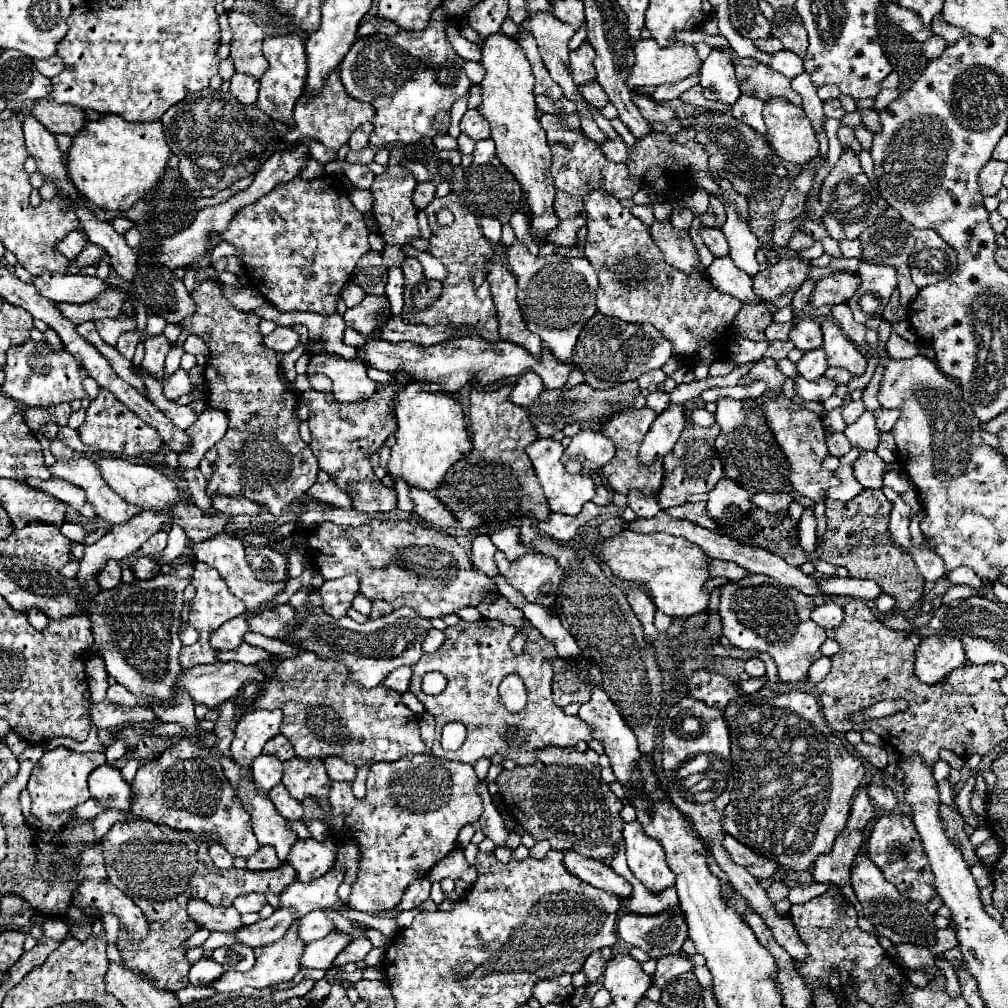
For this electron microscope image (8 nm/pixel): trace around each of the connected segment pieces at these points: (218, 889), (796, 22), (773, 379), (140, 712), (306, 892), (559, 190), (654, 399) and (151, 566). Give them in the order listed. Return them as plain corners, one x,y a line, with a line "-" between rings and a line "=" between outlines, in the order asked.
150,821
114,823
114,827
102,837
102,853
108,879
144,911
150,923
150,935
142,943
136,945
130,943
130,939
118,939
120,957
128,969
144,971
158,987
168,991
184,987
186,975
192,967
182,945
198,929
198,923
194,923
186,911
186,903
190,899
202,899
216,907
230,907
238,895
266,891
280,895
282,887
296,881
294,867
290,867
290,863
282,863
278,869
270,871
236,867
218,869
214,867
204,841
=
786,7
776,9
770,25
772,25
772,35
782,41
784,49
794,51
800,57
806,55
808,33
802,25
802,17
796,15
796,9
786,9
=
760,359
748,373
752,377
752,381
764,379
768,381
768,387
774,391
782,391
782,383
784,383
784,375
778,371
776,361
772,359
=
108,699
100,705
92,705
90,717
92,717
94,725
100,729
110,729
110,727
124,725
124,723
152,723
158,719
154,715
154,711
144,707
144,705
122,707
122,705
108,701
=
336,863
326,875
308,881
308,883
294,883
280,895
280,907
290,907
296,915
304,917
316,909
334,909
344,913
348,919
354,919
354,911
340,905
336,895
338,885
344,881
344,865
=
548,113
542,115
540,125
546,125
546,137
548,137
548,145
552,149
552,169
550,171
552,171
552,179
556,183
554,209
560,219
560,225
550,233
548,241
552,241
554,245
572,247
576,243
578,229
586,225
586,213
582,207
582,199
586,193
590,193
594,189
602,189
620,201
620,199
632,199
634,193
642,185
634,183
630,179
626,165
608,161
594,141
584,139
582,131
570,131
556,115
548,115
=
656,389
656,391
652,391
652,393
646,397
646,405
648,405
650,409
654,409
656,413
662,413
662,411
668,407
668,403
670,403
668,393
662,391
662,389
=
138,557
138,559
132,561
132,573
140,581
150,579
150,575
154,573
154,569
156,569
156,561
150,559
150,557

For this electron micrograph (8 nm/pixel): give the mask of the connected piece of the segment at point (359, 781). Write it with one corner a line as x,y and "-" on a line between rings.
358,767
358,777
356,777
356,781
352,783
352,793
354,793
354,797
358,797
358,799
362,799
362,797
366,795
364,783
366,783
368,769
370,769
370,767

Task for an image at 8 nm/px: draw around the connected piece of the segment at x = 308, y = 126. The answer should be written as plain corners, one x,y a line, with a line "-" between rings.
332,71
326,81
324,81
324,87
318,91
318,93
304,93
296,107
294,107
294,127
288,129
286,133
286,143
296,143
298,139
302,137
312,137
316,141
320,141
322,145
330,147
330,149
340,149
348,139
350,135
366,121
372,121
374,117
374,107
372,105
366,105
362,101
356,101
352,99
344,87
342,87
342,81
338,77
338,71

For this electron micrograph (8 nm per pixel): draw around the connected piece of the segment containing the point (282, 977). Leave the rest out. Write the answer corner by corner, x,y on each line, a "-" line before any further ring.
292,925
290,931
278,939
276,943
270,943
266,947
258,947
256,949
256,965
246,971
246,973
236,973
236,971
224,971
218,981
210,983
210,989
218,991
218,993
226,993
226,991
240,991
244,987
256,987
256,989
264,989
282,981
290,981
298,969
300,969
300,957
304,951
304,943
298,939
298,925

